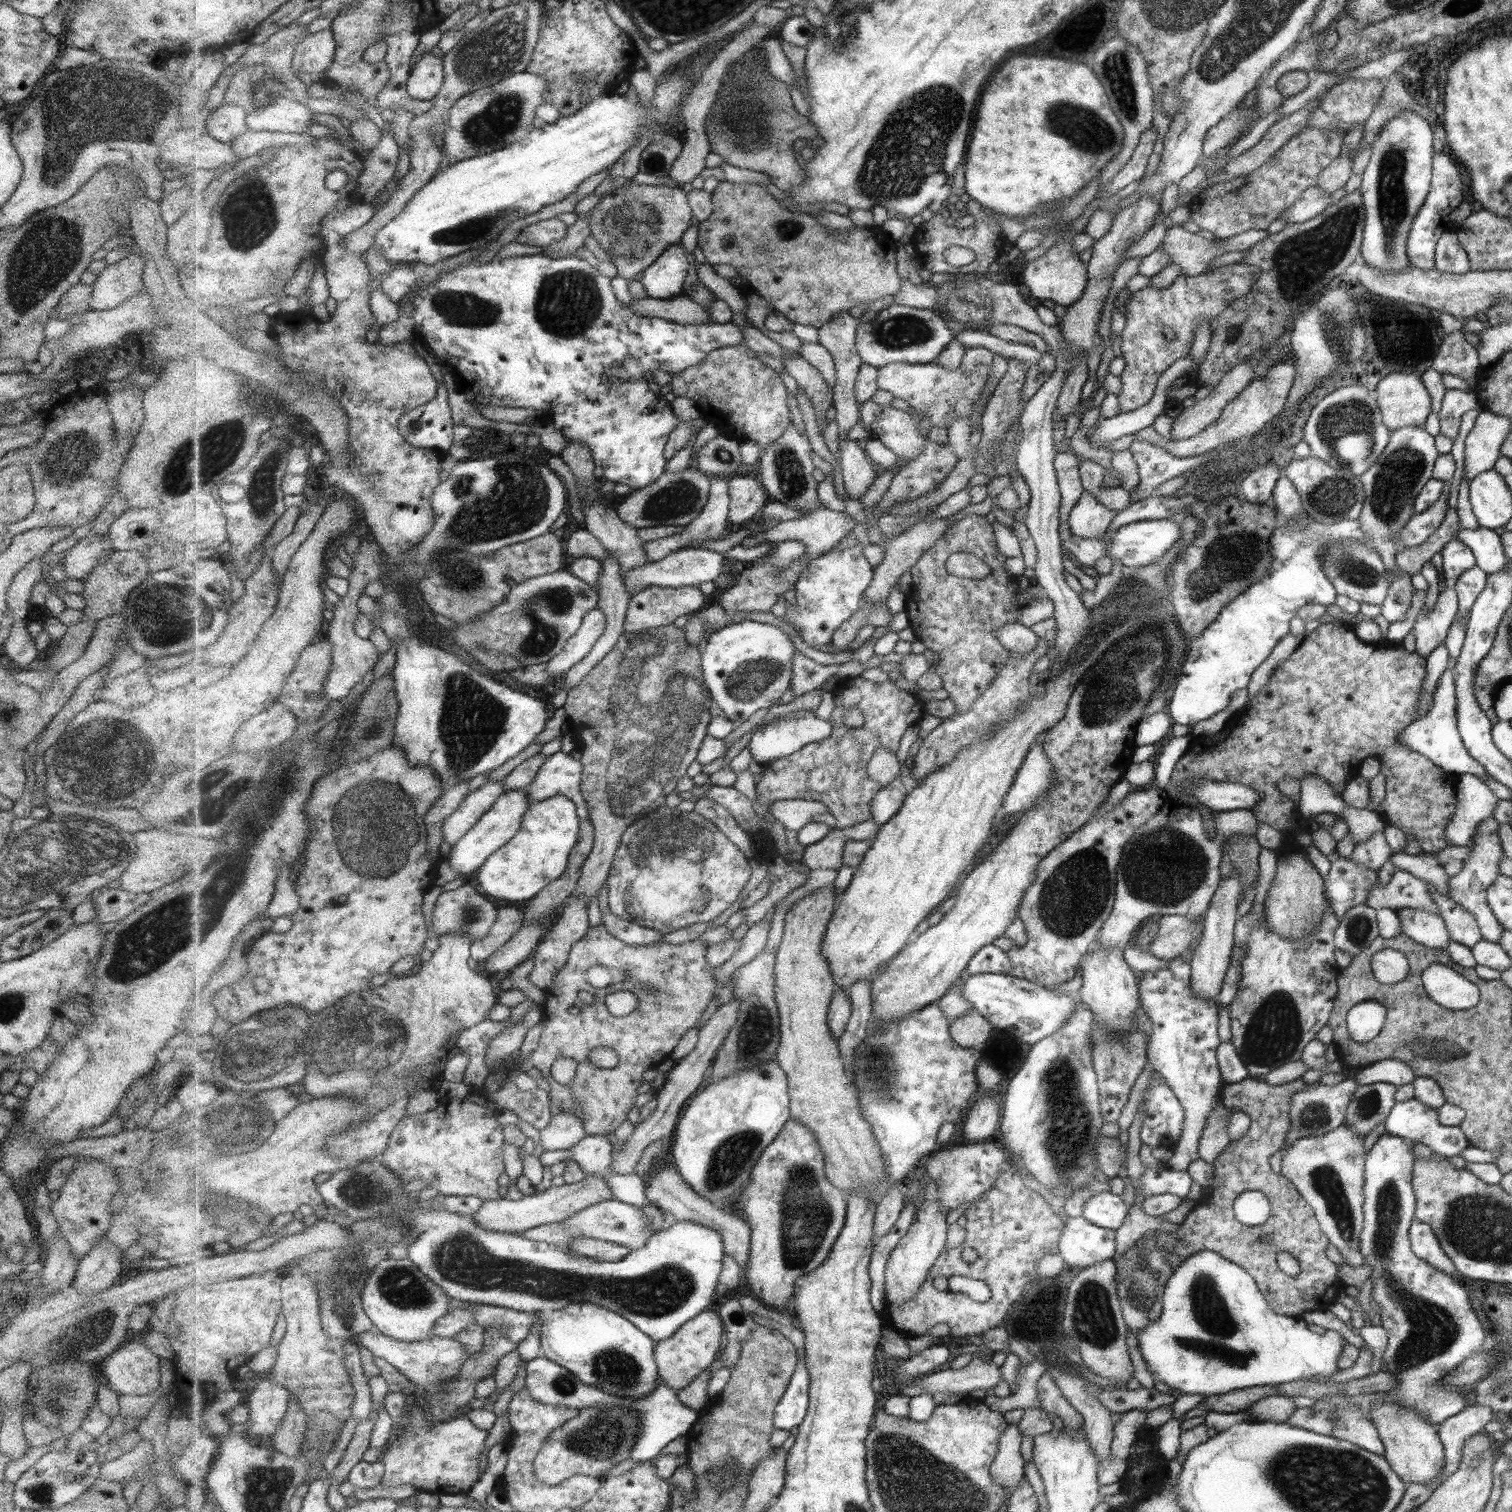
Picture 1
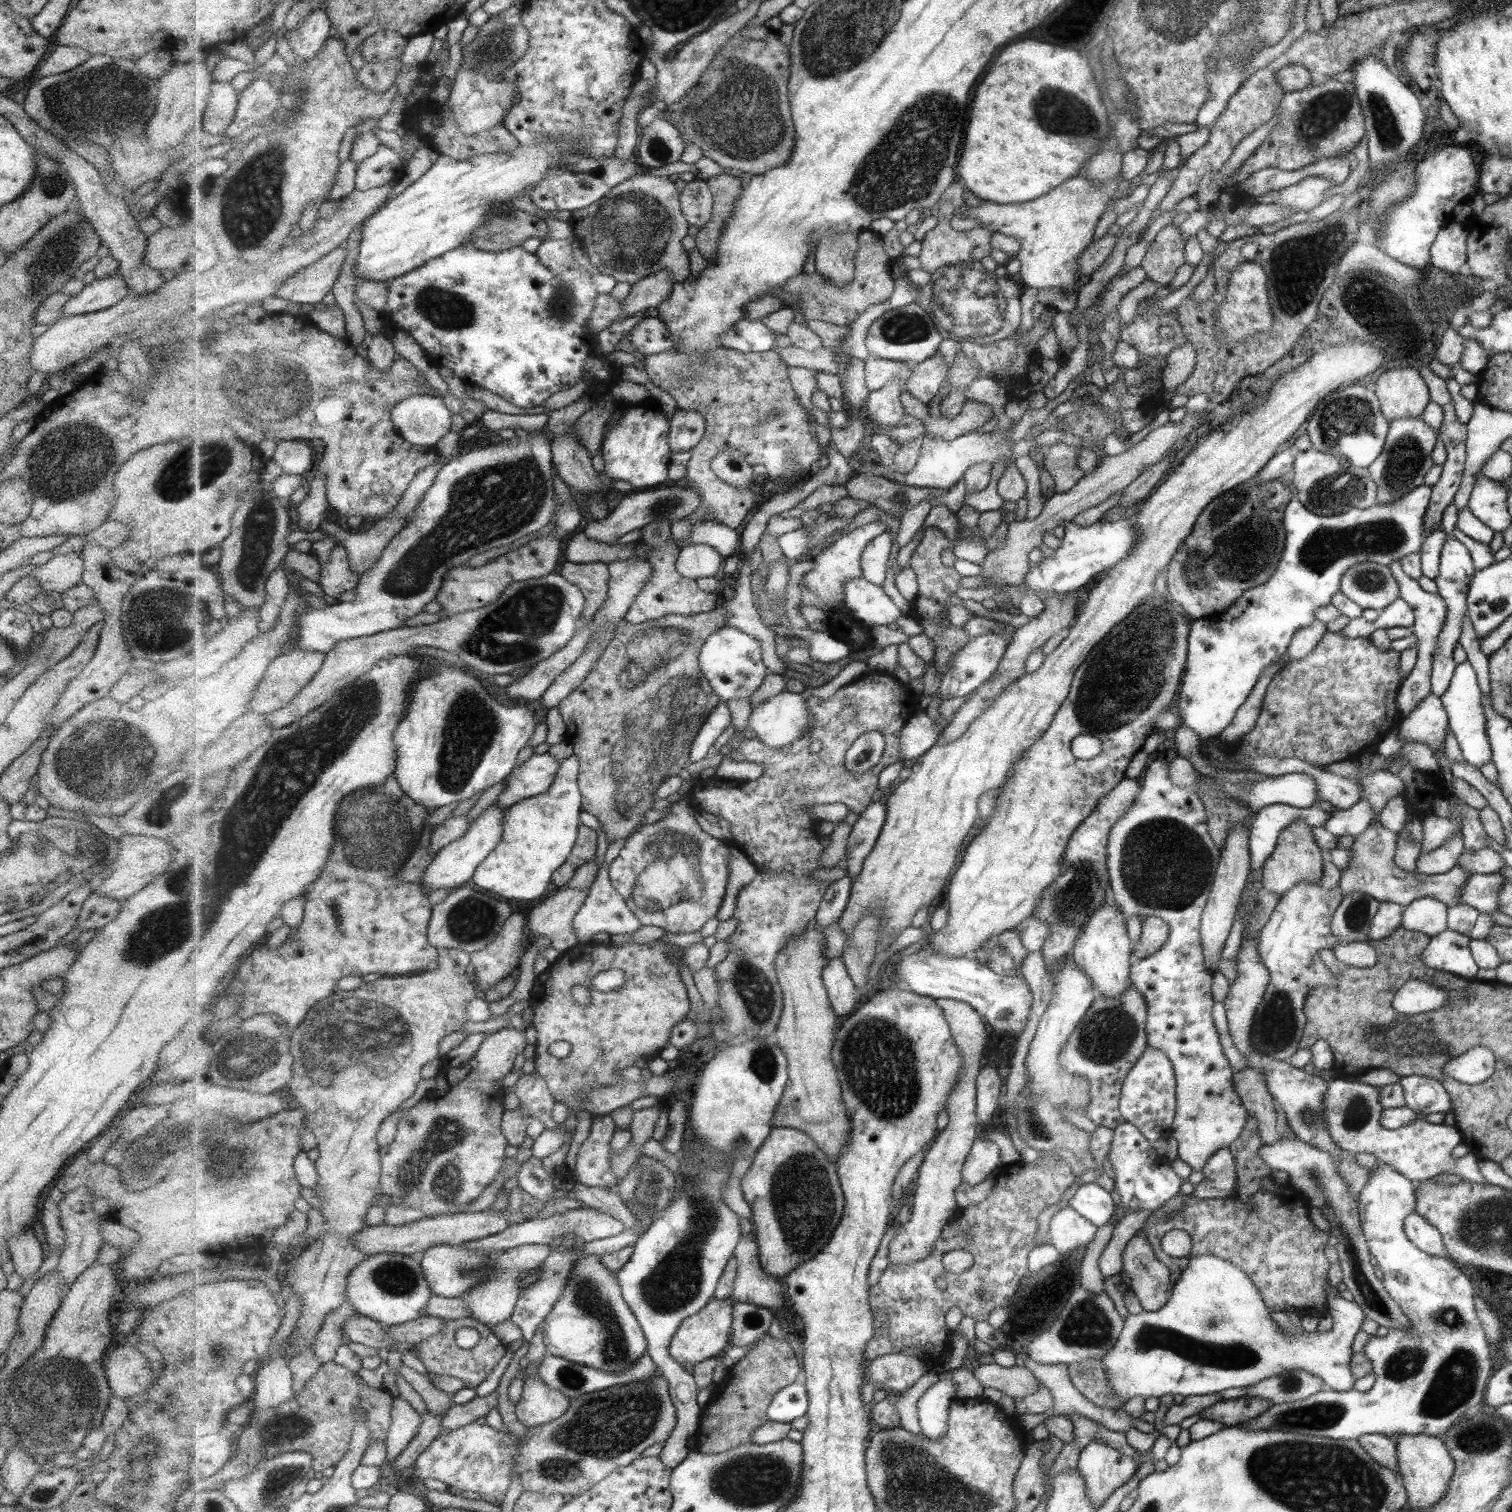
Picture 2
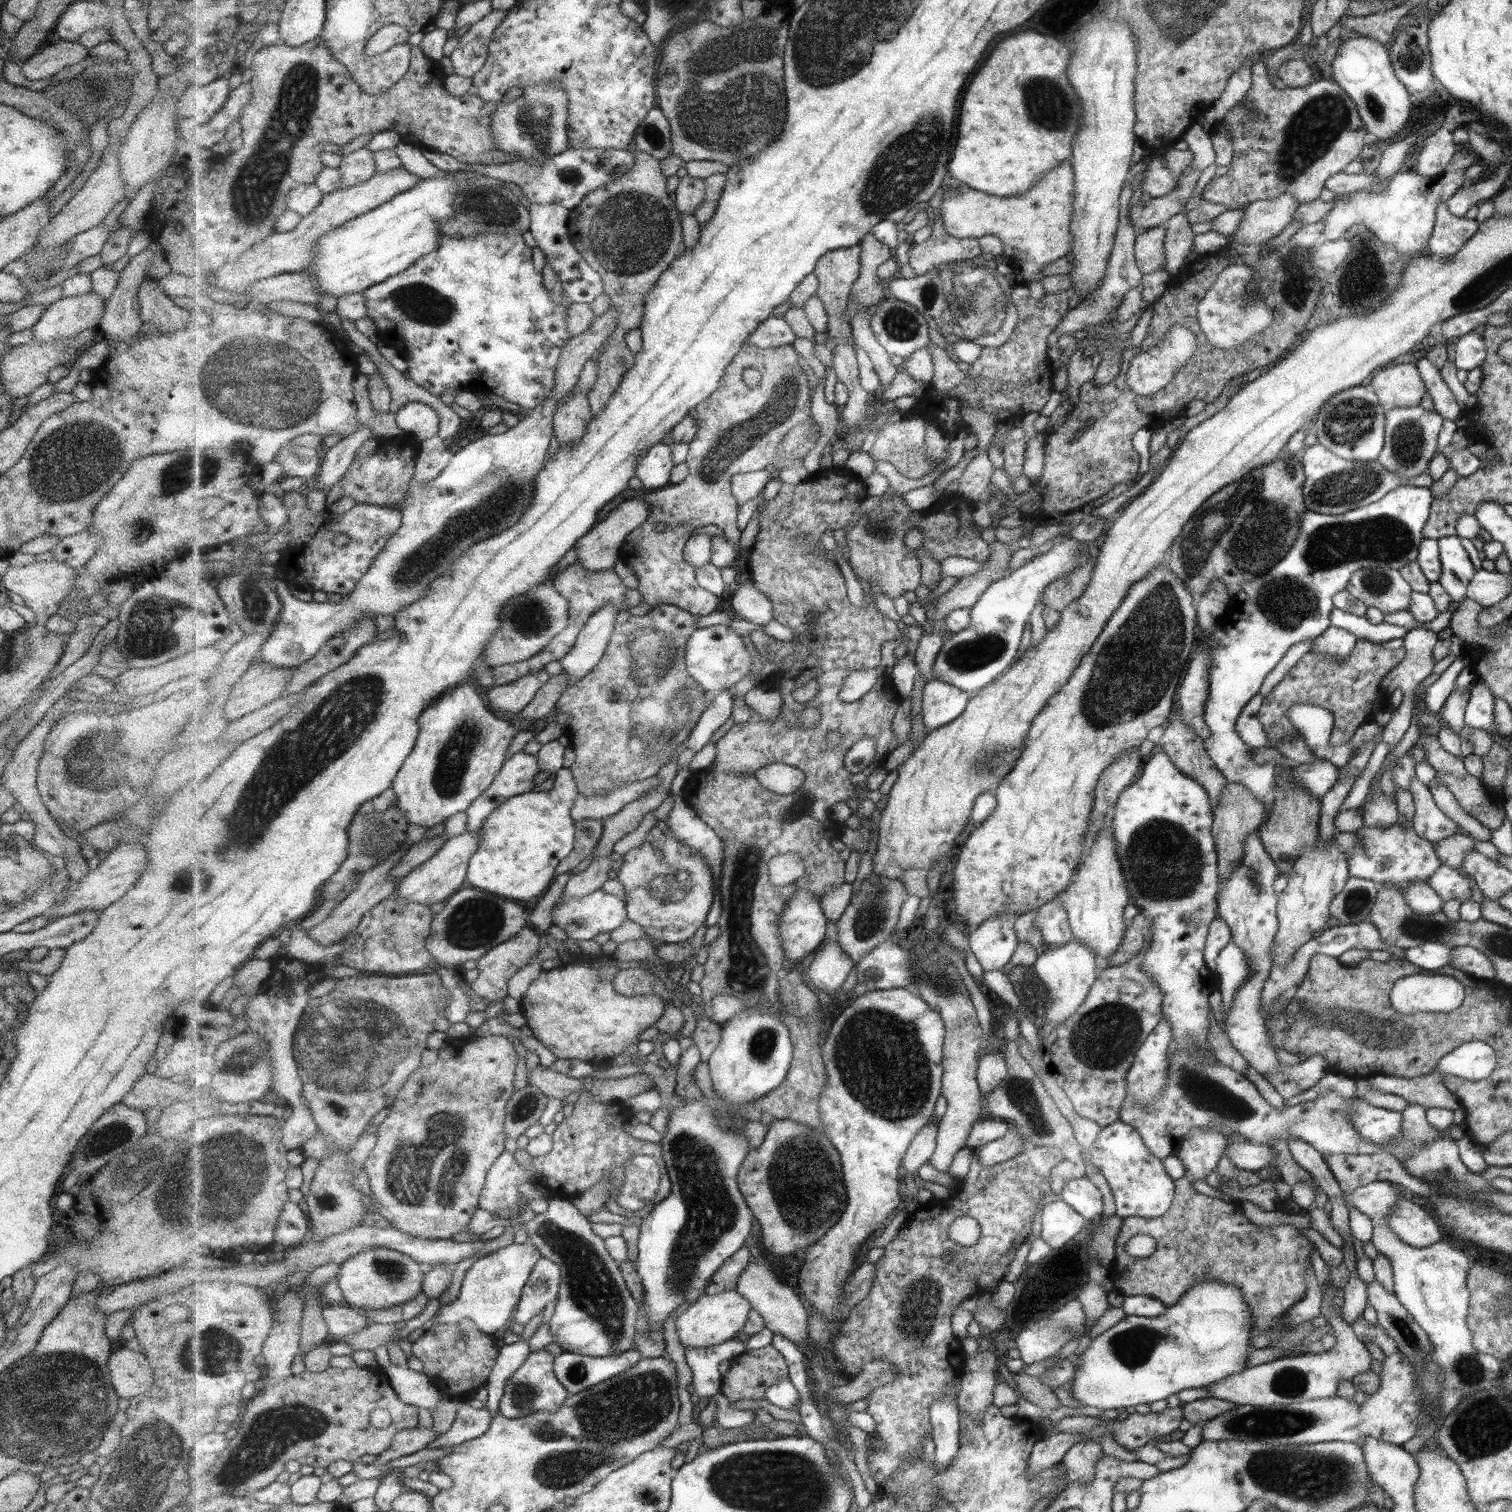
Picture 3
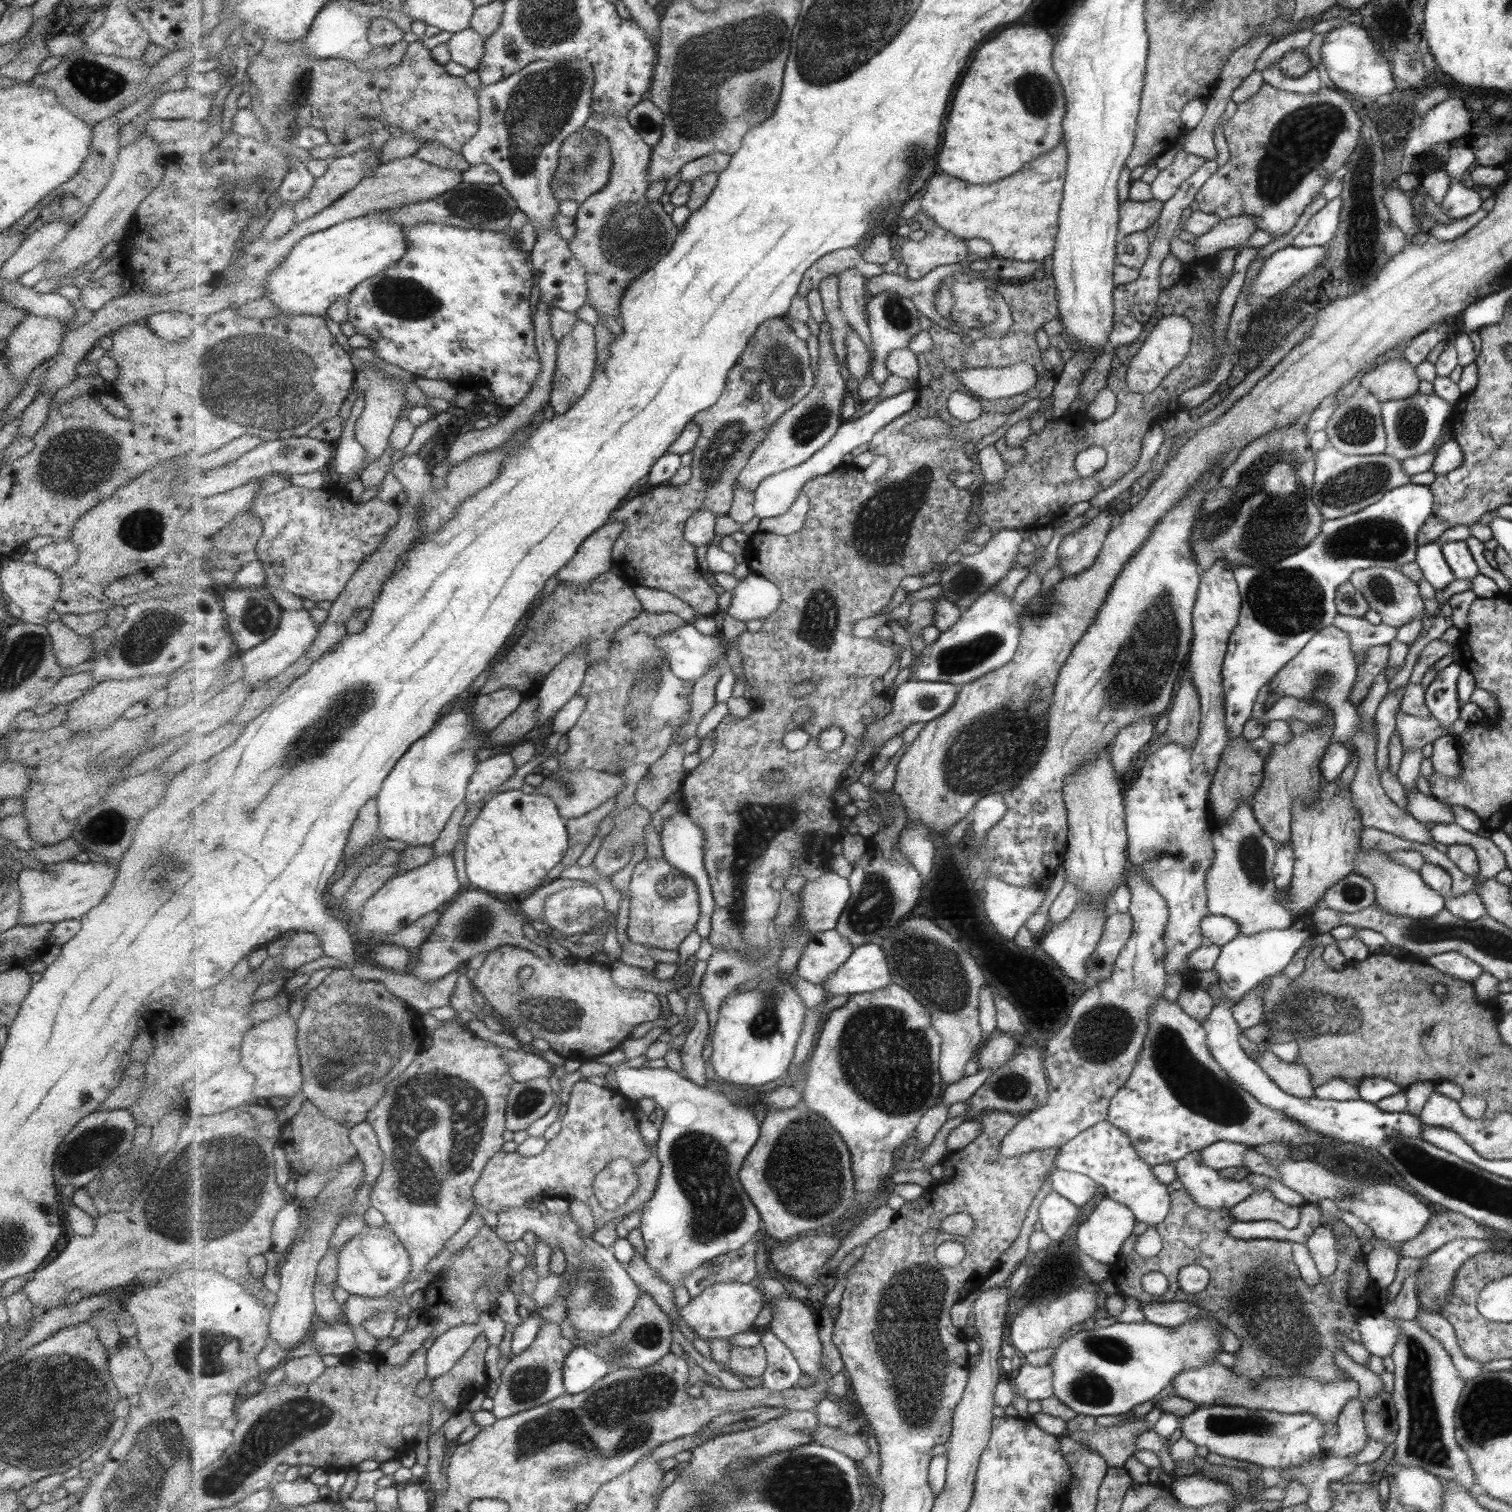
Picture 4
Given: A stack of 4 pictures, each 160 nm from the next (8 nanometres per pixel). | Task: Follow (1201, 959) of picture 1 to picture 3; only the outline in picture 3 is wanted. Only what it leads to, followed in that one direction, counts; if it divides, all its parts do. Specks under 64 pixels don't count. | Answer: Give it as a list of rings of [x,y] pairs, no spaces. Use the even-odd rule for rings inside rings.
[[[1226,783],[1219,795],[1219,803],[1213,810],[1213,838],[1218,854],[1218,882],[1224,882],[1226,876],[1239,866],[1243,859],[1243,841],[1247,839],[1249,832],[1257,831],[1263,824],[1263,802],[1255,799],[1247,789],[1243,789],[1239,783]]]

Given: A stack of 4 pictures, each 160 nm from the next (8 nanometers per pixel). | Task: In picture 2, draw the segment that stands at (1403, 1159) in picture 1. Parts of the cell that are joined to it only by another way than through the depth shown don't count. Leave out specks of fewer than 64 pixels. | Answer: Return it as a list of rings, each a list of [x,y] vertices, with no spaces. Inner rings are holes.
[[[1376,1162],[1376,1164],[1368,1172],[1366,1183],[1359,1189],[1358,1197],[1358,1217],[1360,1220],[1360,1229],[1362,1235],[1366,1240],[1368,1246],[1368,1252],[1371,1257],[1377,1261],[1377,1268],[1381,1271],[1383,1278],[1381,1283],[1389,1294],[1389,1297],[1398,1304],[1399,1310],[1404,1314],[1409,1321],[1409,1330],[1407,1332],[1401,1332],[1401,1330],[1388,1330],[1388,1333],[1384,1337],[1371,1337],[1363,1346],[1363,1354],[1369,1359],[1372,1366],[1372,1372],[1375,1375],[1375,1380],[1371,1388],[1367,1392],[1358,1393],[1352,1391],[1351,1393],[1333,1392],[1333,1390],[1323,1390],[1305,1398],[1305,1400],[1297,1400],[1297,1402],[1281,1402],[1279,1404],[1272,1404],[1271,1408],[1268,1408],[1265,1412],[1262,1412],[1257,1418],[1252,1418],[1248,1422],[1241,1422],[1235,1424],[1238,1427],[1245,1427],[1249,1429],[1259,1430],[1278,1430],[1283,1432],[1290,1432],[1291,1434],[1302,1434],[1307,1436],[1324,1436],[1335,1440],[1356,1440],[1359,1435],[1363,1434],[1384,1434],[1385,1436],[1397,1436],[1405,1433],[1410,1434],[1426,1434],[1431,1436],[1442,1436],[1446,1430],[1451,1427],[1461,1414],[1467,1411],[1475,1411],[1481,1406],[1481,1398],[1483,1397],[1483,1390],[1485,1390],[1485,1384],[1487,1384],[1487,1378],[1489,1378],[1489,1346],[1487,1344],[1487,1336],[1483,1332],[1482,1326],[1479,1324],[1477,1316],[1477,1308],[1473,1308],[1473,1290],[1471,1290],[1471,1282],[1465,1274],[1461,1273],[1461,1270],[1455,1262],[1449,1260],[1447,1256],[1441,1257],[1429,1257],[1426,1253],[1419,1251],[1419,1249],[1411,1242],[1406,1235],[1404,1226],[1404,1220],[1406,1216],[1414,1212],[1414,1207],[1417,1206],[1417,1197],[1414,1195],[1415,1184],[1407,1177],[1404,1177],[1402,1173],[1396,1171],[1391,1165]]]

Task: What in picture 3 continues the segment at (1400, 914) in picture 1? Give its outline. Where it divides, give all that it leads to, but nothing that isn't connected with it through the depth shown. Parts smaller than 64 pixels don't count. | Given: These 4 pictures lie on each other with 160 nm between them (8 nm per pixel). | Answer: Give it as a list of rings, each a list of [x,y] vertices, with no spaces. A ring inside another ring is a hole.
[[[1413,881],[1401,894],[1410,910],[1420,916],[1435,915],[1441,911],[1442,897],[1425,881]]]

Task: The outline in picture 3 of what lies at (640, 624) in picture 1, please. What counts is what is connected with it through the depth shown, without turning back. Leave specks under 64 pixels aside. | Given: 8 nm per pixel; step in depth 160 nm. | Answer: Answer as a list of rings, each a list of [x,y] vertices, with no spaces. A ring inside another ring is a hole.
[[[745,344],[743,350],[738,353],[738,356],[735,356],[730,367],[727,368],[725,376],[721,380],[721,386],[711,397],[695,408],[691,408],[689,414],[699,421],[700,427],[697,437],[689,446],[690,454],[685,462],[690,468],[689,476],[679,484],[669,484],[658,491],[643,495],[642,499],[652,506],[652,513],[650,508],[650,518],[647,519],[647,522],[626,538],[620,555],[621,559],[635,569],[640,580],[638,593],[651,608],[654,609],[660,604],[672,604],[696,615],[716,615],[719,596],[699,587],[695,580],[697,568],[686,561],[684,550],[687,548],[688,540],[695,528],[711,524],[722,528],[726,537],[736,547],[739,546],[742,539],[742,531],[737,526],[740,504],[732,491],[733,475],[758,471],[767,468],[772,462],[776,462],[778,464],[776,476],[782,482],[796,485],[811,479],[803,459],[780,459],[780,456],[784,456],[783,450],[781,450],[783,439],[793,431],[793,428],[812,418],[813,394],[811,396],[809,380],[799,364],[799,356],[793,345],[762,350]],[[749,368],[757,369],[763,375],[763,380],[756,387],[749,387],[749,384],[745,384],[745,380],[743,380],[743,375]],[[657,524],[666,524],[666,528],[663,531],[654,531],[653,528],[657,528]]]

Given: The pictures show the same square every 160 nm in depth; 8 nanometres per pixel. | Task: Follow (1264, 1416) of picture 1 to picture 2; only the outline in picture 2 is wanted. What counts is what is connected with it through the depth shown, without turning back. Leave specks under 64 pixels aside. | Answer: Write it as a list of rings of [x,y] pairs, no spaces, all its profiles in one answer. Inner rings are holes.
[[[1257,1398],[1223,1399],[1202,1410],[1199,1415],[1201,1419],[1214,1420],[1222,1425],[1230,1426],[1257,1418],[1262,1412],[1271,1408],[1271,1405],[1271,1402],[1257,1400]]]

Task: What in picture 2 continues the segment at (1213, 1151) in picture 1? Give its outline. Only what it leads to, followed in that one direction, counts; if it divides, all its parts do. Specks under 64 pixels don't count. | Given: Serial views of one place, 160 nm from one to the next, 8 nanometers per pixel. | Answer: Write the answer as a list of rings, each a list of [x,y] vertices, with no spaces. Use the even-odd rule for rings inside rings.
[[[1228,1147],[1215,1150],[1200,1168],[1203,1179],[1193,1186],[1191,1198],[1220,1199],[1233,1194],[1235,1178],[1234,1158]],[[1143,1230],[1137,1231],[1126,1243],[1123,1249],[1123,1272],[1120,1273],[1127,1289],[1140,1302],[1143,1311],[1155,1312],[1169,1300],[1169,1270],[1158,1262],[1153,1250],[1147,1242]]]

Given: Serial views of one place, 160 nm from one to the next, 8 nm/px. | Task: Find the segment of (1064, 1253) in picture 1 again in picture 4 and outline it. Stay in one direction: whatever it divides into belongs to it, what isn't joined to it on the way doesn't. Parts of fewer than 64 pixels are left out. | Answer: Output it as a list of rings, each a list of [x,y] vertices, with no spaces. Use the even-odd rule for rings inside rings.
[[[1053,1190],[1044,1196],[1038,1209],[1041,1230],[1053,1242],[1061,1240],[1073,1228],[1071,1224],[1075,1222],[1075,1216],[1077,1207]]]

